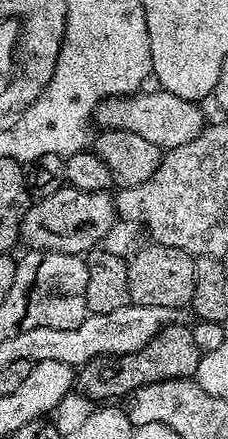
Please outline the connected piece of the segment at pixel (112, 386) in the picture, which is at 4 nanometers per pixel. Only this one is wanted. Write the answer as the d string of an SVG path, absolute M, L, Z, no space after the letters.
M174 324L165 326L139 352L130 354L104 354L92 358L80 367L75 374L75 386L85 398L97 402L93 404L109 404L112 398L124 399L133 395L136 390L147 384L155 384L163 380L176 378L193 378L199 368L201 349L195 344L195 336L188 325Z

